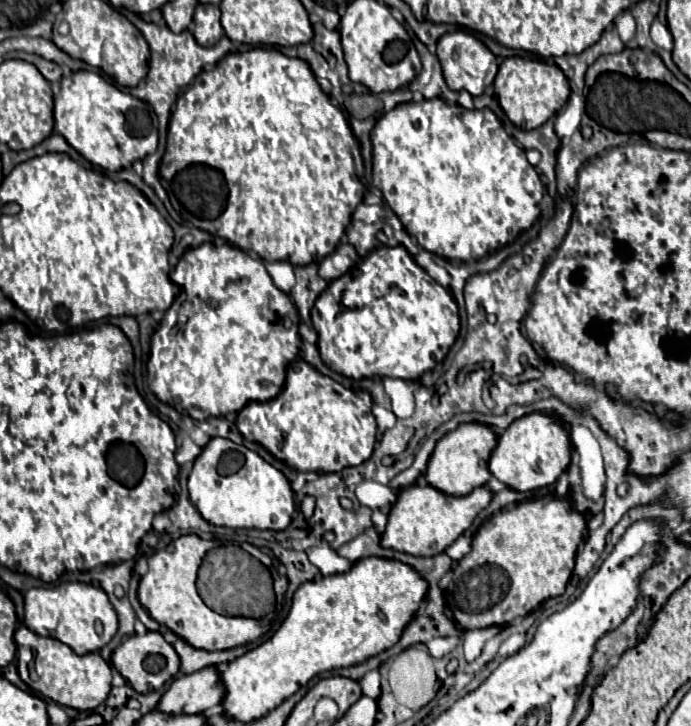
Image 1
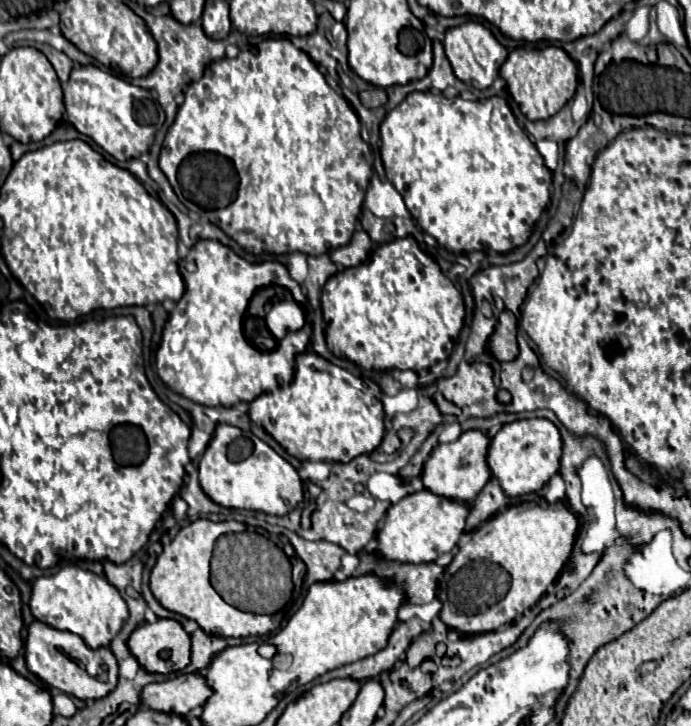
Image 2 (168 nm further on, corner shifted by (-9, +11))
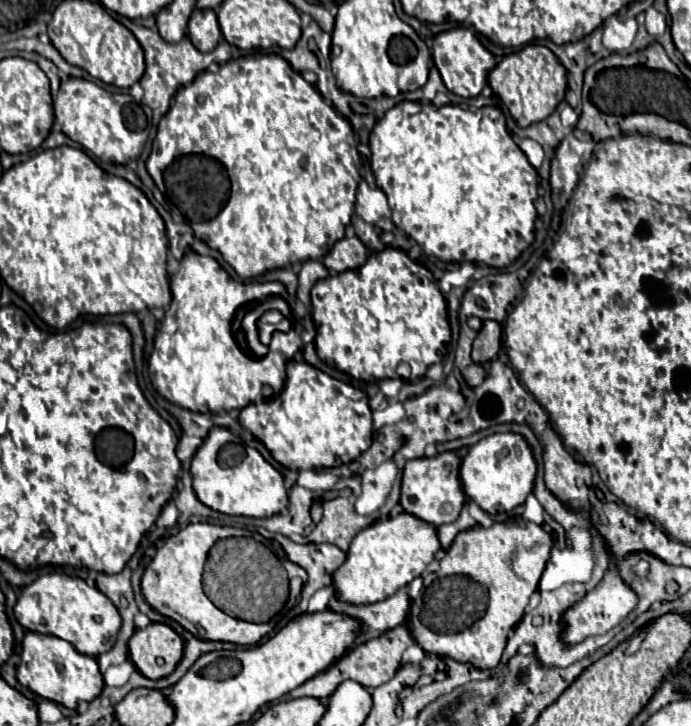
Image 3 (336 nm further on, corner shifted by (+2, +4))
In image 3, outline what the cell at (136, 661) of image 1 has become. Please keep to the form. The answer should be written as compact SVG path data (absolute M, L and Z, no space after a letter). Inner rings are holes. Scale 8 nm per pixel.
M165 623L137 629L129 639L129 657L149 679L161 679L175 671L183 657L181 637Z

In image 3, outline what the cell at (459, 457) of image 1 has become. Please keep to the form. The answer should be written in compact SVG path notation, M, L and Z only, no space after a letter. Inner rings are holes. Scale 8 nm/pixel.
M445 451L437 457L423 457L409 461L403 469L401 497L399 497L403 511L433 527L455 521L465 503L465 493L459 481L459 465L461 459L455 455L455 451Z

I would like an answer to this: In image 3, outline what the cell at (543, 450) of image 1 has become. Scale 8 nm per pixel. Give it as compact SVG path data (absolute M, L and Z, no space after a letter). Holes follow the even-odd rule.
M495 433L475 443L463 457L459 467L459 481L465 497L477 503L485 513L507 513L521 505L533 491L537 463L525 439L515 433Z

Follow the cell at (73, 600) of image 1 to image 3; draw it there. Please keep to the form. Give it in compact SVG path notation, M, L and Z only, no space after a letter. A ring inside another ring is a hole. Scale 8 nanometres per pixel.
M63 573L41 575L31 585L23 587L13 615L23 629L65 639L79 653L89 657L99 657L101 653L109 651L115 645L121 627L117 607L97 587L87 585L79 577L69 577Z

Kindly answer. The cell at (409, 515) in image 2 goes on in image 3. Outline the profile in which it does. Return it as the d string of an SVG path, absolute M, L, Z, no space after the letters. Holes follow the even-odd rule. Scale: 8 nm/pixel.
M401 513L395 519L381 517L351 541L345 563L333 573L335 597L351 605L383 601L395 595L415 577L419 577L425 571L425 567L433 561L433 555L439 549L441 545L435 527L431 527L429 523L409 513Z

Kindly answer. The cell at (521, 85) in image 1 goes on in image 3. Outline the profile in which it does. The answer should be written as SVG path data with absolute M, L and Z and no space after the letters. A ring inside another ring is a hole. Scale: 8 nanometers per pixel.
M525 45L523 49L503 57L489 73L489 87L507 105L519 127L547 119L563 101L567 91L567 71L561 61L545 45Z

